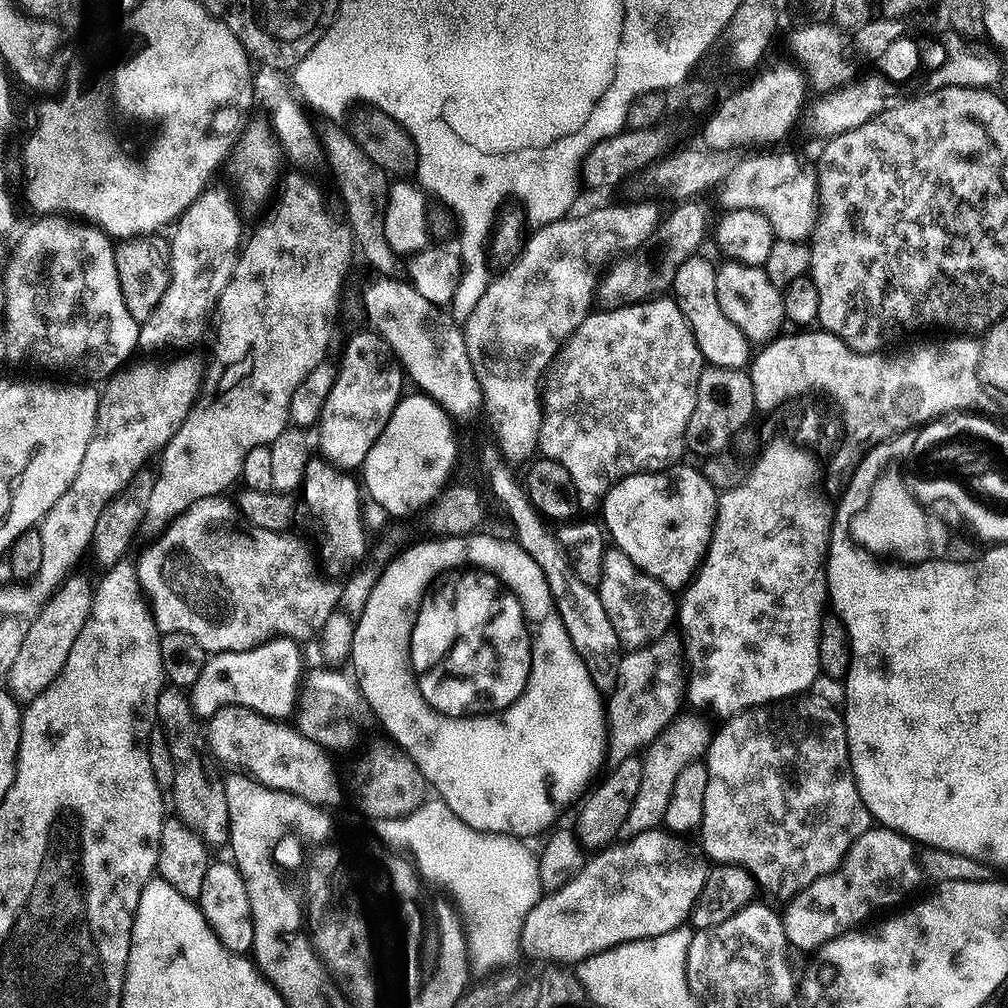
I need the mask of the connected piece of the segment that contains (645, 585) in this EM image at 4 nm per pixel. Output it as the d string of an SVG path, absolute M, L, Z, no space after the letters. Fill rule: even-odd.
M608 546L604 549L598 591L602 606L606 609L606 618L610 618L610 626L614 626L614 634L618 634L625 649L645 648L658 638L669 635L671 628L668 627L677 623L678 600L673 589L646 574L618 547Z

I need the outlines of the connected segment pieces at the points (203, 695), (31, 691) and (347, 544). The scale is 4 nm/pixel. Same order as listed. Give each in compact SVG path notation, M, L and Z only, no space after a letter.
M273 638L254 646L245 652L218 652L209 655L202 666L202 674L192 684L190 689L190 705L197 717L213 716L219 708L226 704L241 704L243 708L253 708L254 711L267 716L269 720L287 721L288 715L298 706L298 693L301 691L302 672L300 676L300 648L295 640Z
M69 575L68 579L53 592L51 598L40 607L40 613L30 622L30 630L26 630L26 638L22 638L22 647L18 649L18 655L8 667L6 688L17 701L32 700L38 694L42 694L42 690L46 690L50 682L54 682L54 678L66 662L66 654L70 654L70 646L74 646L74 638L78 638L90 614L93 581L76 575Z
M323 458L309 459L304 470L304 483L302 493L308 499L308 504L320 515L324 523L324 540L332 551L334 559L344 563L352 564L364 556L364 551L369 551L369 533L366 531L364 517L362 515L362 484L356 480L351 471L336 468Z

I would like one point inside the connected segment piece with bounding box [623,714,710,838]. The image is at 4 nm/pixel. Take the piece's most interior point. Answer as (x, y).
(683, 739)

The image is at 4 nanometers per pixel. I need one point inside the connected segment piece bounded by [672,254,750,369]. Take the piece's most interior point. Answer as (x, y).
(720, 342)

